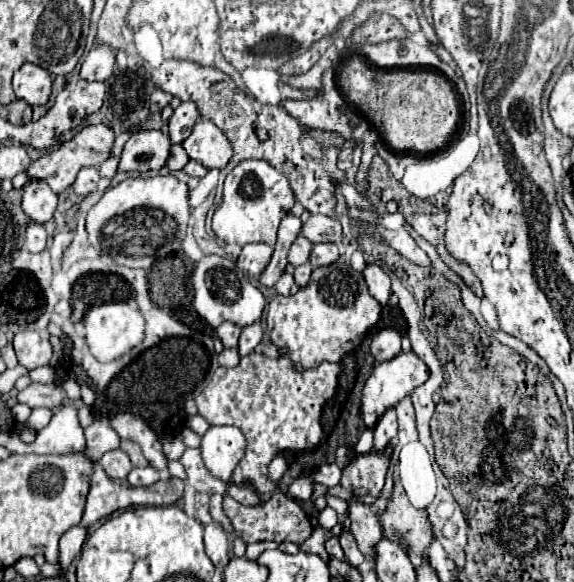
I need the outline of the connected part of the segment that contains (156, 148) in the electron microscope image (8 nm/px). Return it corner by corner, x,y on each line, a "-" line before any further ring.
145,130
131,134
121,158
119,172
149,172
161,170
169,158
171,140
161,130

